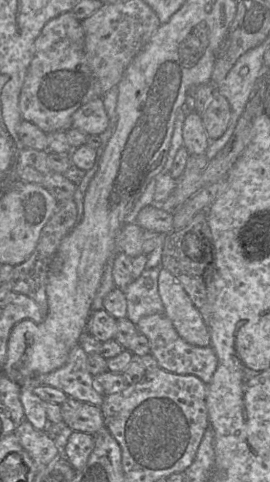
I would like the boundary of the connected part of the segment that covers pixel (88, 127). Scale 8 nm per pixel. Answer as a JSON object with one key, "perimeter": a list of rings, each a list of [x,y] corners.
{"perimeter":[[[95,98],[81,106],[72,115],[72,127],[88,135],[100,135],[109,126],[109,117],[102,98]]]}

